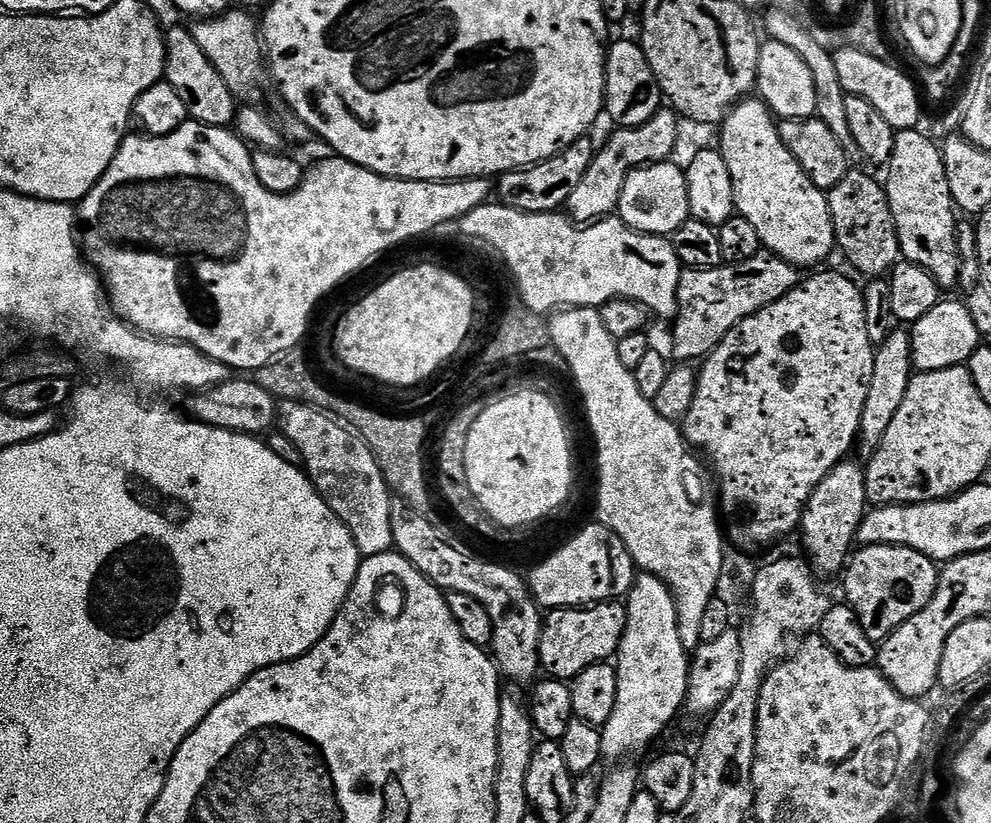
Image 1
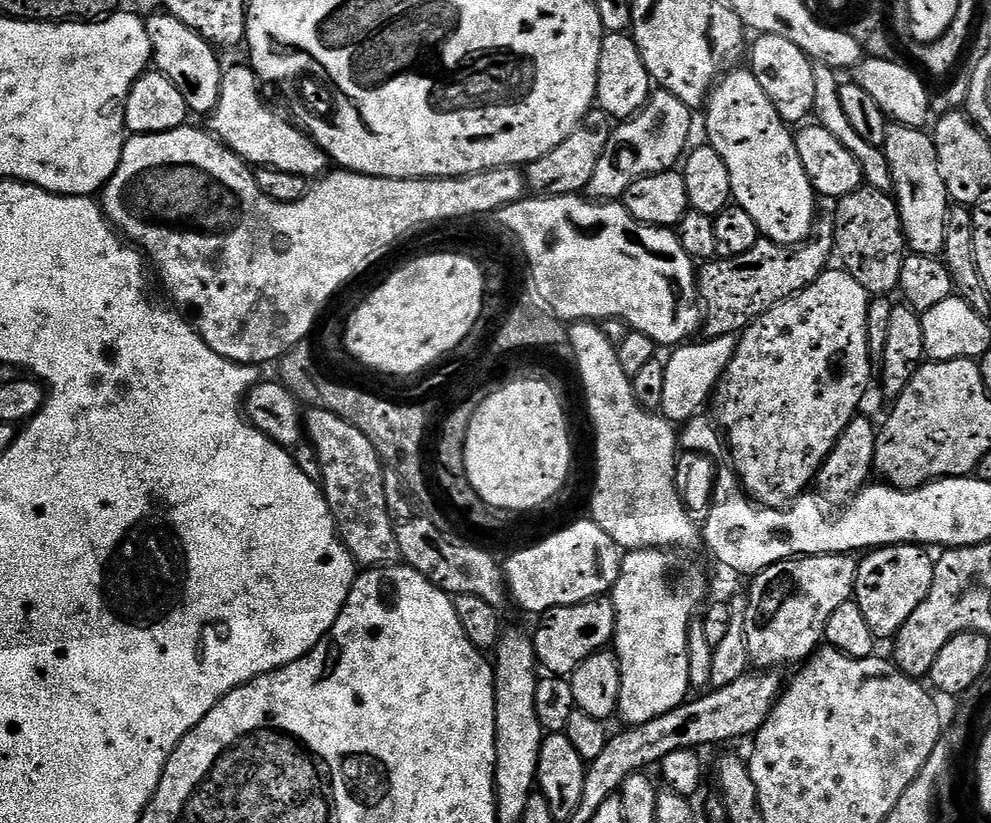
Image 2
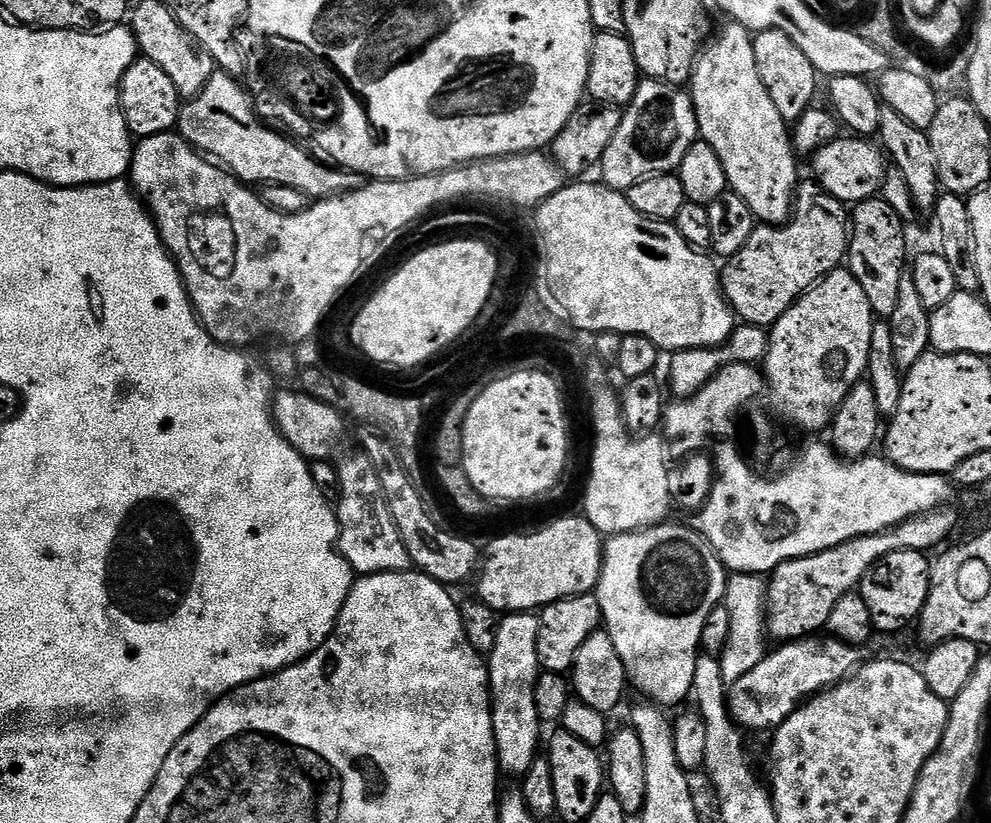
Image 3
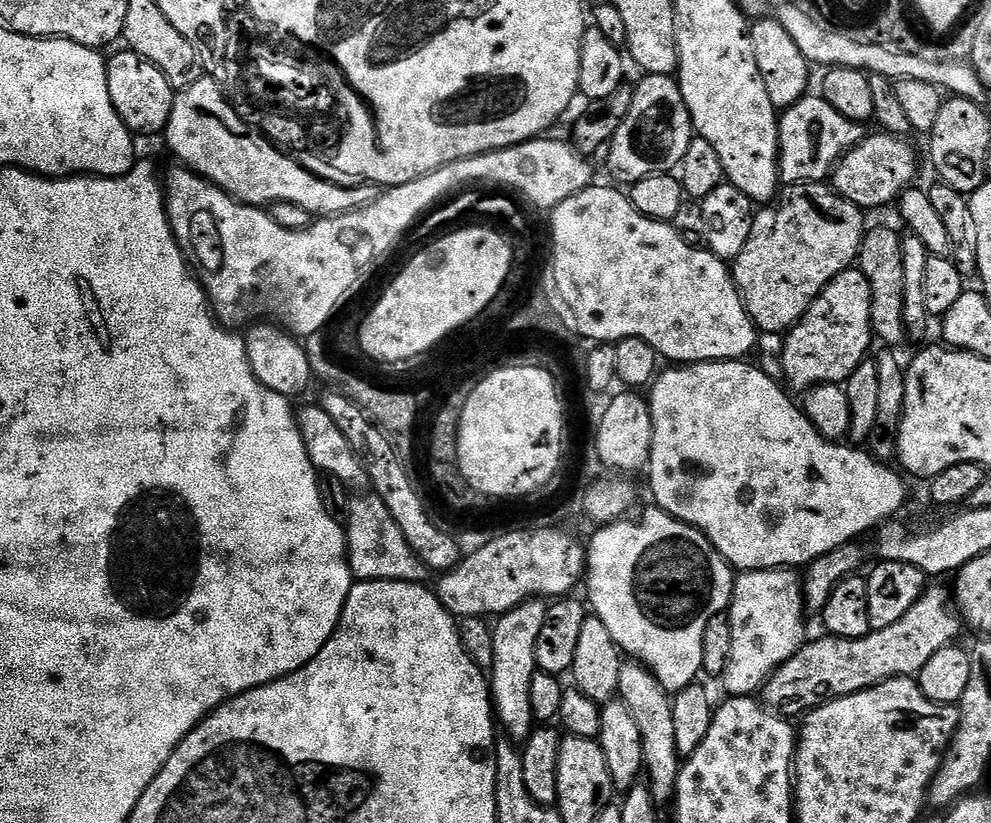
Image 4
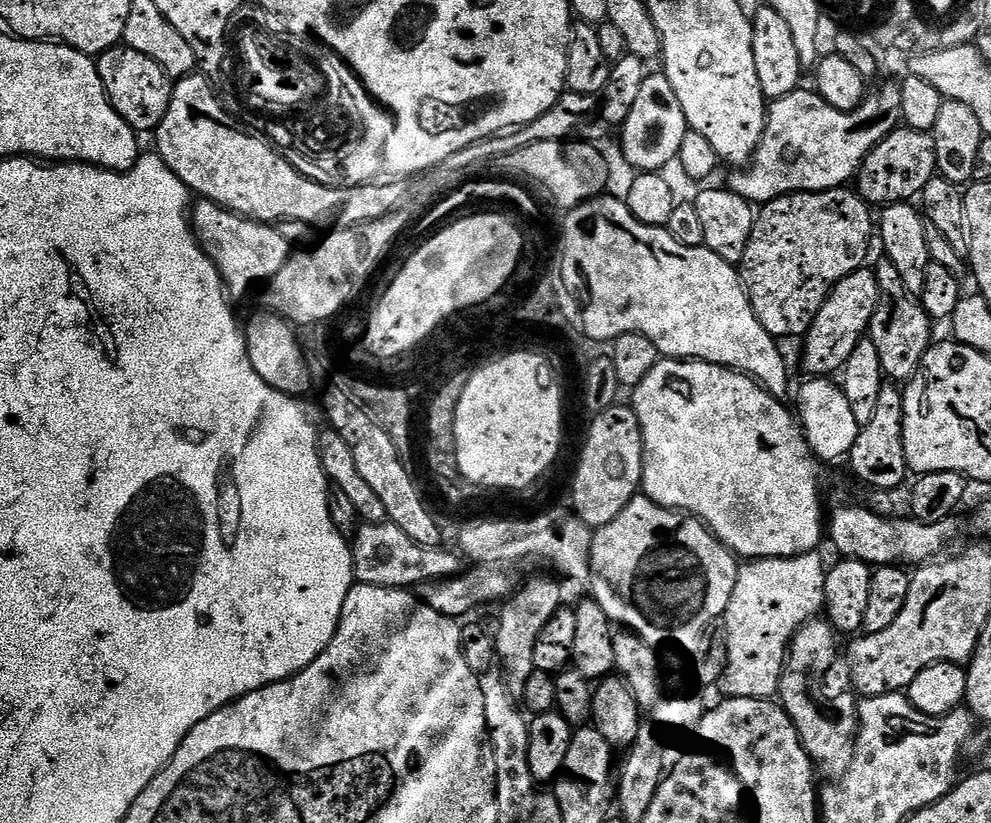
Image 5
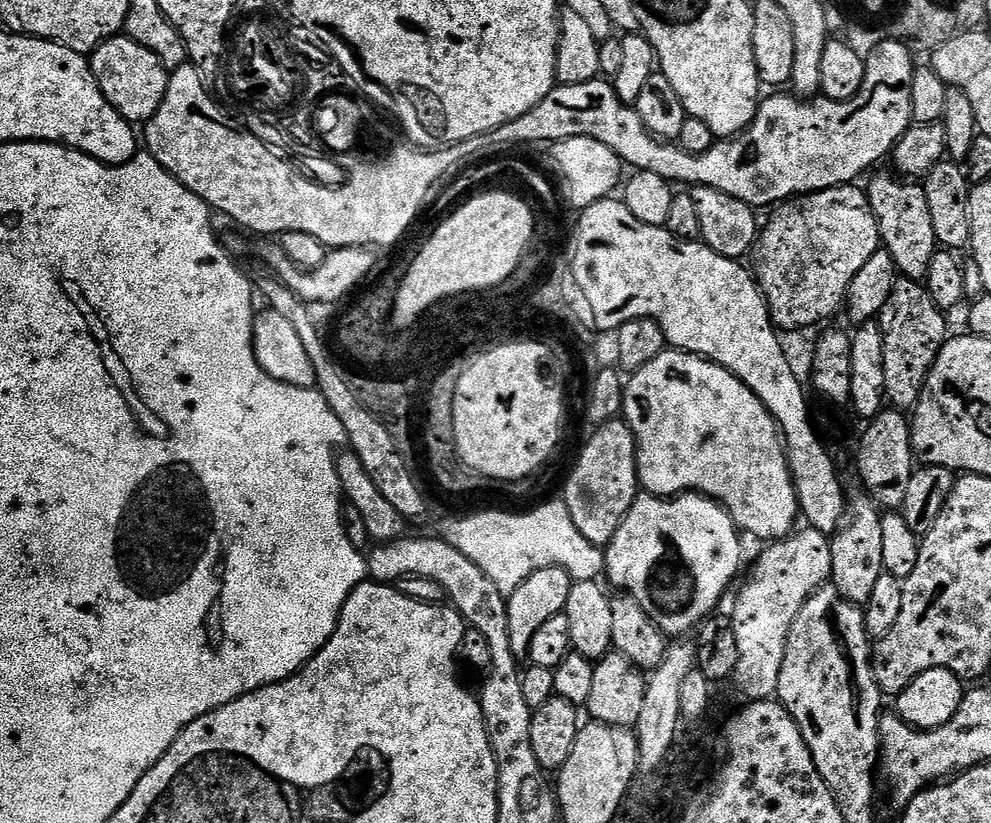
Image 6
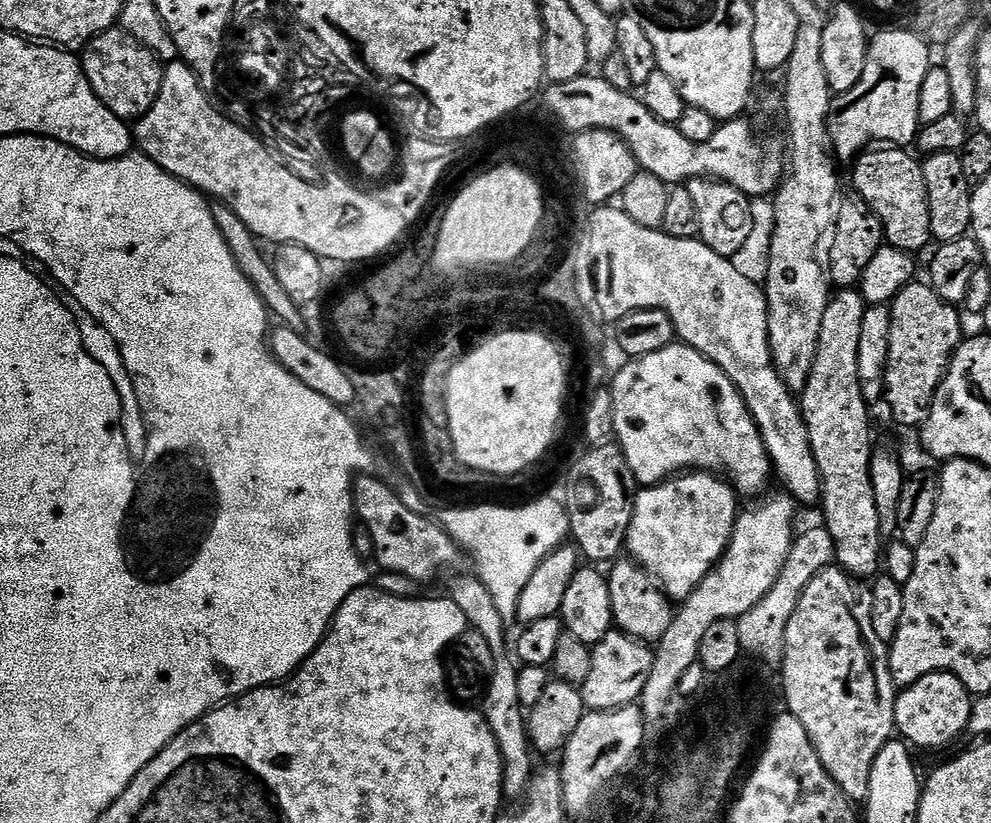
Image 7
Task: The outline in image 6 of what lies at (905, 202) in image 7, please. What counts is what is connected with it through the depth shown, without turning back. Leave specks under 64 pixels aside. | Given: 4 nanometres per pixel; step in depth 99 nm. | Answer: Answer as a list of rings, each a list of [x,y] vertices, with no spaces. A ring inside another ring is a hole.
[[[879,172],[866,184],[866,191],[872,213],[878,222],[883,251],[888,252],[890,258],[894,258],[896,271],[901,277],[917,282],[927,281],[930,258],[934,258],[938,245],[923,183],[913,182],[896,174],[887,176],[886,173]]]

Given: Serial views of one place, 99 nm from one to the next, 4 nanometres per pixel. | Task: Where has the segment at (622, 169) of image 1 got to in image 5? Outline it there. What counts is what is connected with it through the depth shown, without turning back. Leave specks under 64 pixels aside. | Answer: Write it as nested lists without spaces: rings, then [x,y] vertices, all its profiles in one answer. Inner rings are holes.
[[[649,74],[646,82],[642,82],[642,91],[638,94],[638,102],[634,102],[634,110],[630,110],[630,118],[626,118],[622,126],[624,133],[620,140],[624,143],[625,158],[640,172],[660,172],[679,157],[682,138],[686,138],[688,131],[686,114],[682,114],[674,86],[670,86],[662,74]]]

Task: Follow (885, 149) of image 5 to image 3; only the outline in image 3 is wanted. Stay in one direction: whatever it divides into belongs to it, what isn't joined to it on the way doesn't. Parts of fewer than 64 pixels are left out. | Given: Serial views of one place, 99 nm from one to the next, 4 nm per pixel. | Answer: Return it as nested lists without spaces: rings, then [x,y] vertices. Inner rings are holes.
[[[852,134],[844,135],[826,142],[826,146],[819,148],[810,157],[810,164],[813,174],[816,175],[813,176],[815,183],[821,184],[826,194],[838,198],[846,205],[855,206],[863,200],[879,197],[880,187],[885,174],[888,173],[889,165],[879,143],[868,138],[857,138]]]

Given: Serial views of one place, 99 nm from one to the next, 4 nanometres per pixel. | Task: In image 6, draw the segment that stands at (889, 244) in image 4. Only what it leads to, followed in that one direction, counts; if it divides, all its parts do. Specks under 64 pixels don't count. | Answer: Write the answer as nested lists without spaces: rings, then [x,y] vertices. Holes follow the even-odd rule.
[[[907,278],[897,279],[886,306],[880,311],[878,323],[882,330],[882,354],[886,370],[884,395],[887,403],[896,410],[915,409],[920,391],[934,366],[942,346],[950,339],[945,313],[930,298],[923,283]]]

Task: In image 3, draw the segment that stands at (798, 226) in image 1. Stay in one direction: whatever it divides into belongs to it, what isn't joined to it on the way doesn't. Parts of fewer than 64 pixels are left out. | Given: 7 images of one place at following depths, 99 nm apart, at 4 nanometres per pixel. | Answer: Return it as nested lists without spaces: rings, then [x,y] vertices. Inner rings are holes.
[[[735,22],[725,23],[720,37],[709,39],[706,47],[696,57],[696,67],[692,69],[690,95],[696,107],[696,121],[700,127],[699,139],[714,146],[714,154],[722,158],[722,170],[726,170],[728,187],[754,213],[760,224],[779,226],[788,223],[794,207],[794,193],[798,187],[796,180],[796,149],[792,147],[789,121],[778,114],[762,78],[758,78],[758,65],[754,63],[754,46],[748,29]]]

